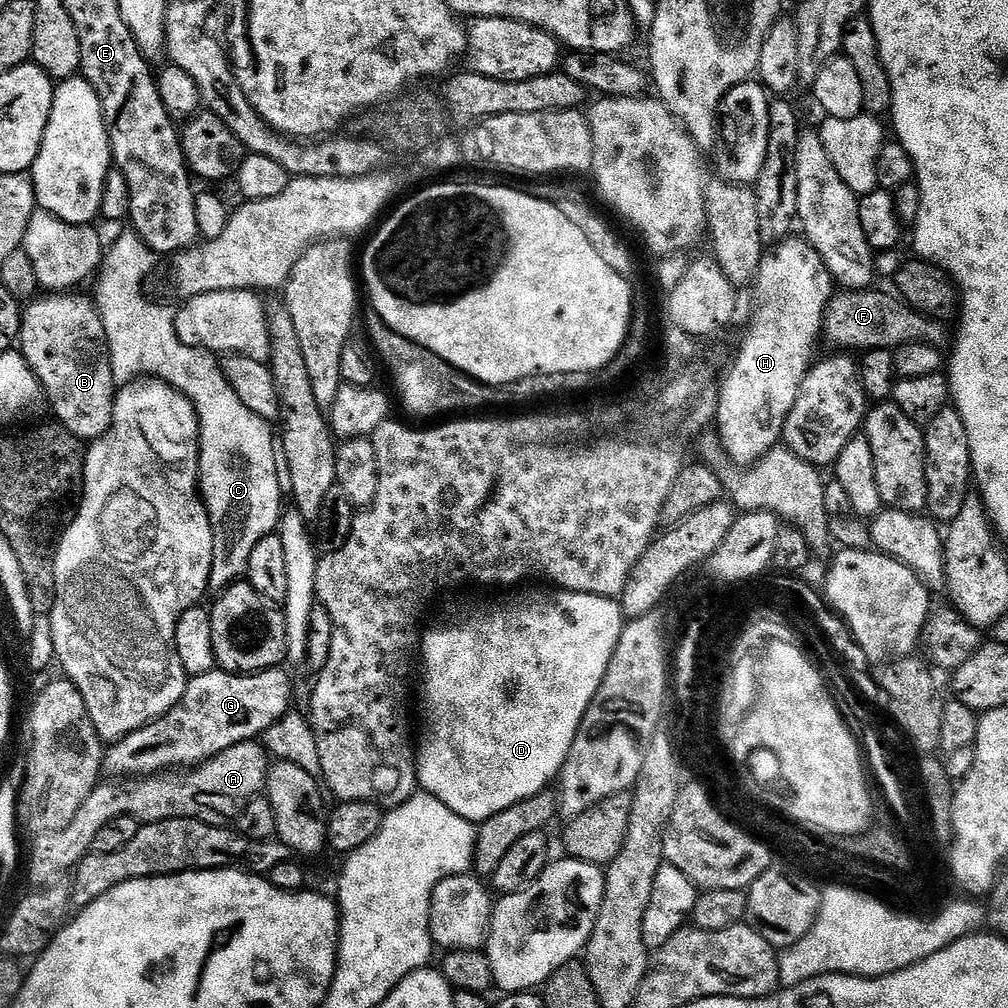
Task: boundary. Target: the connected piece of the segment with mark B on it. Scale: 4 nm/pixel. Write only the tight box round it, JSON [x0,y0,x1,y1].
[18,294,118,442]

